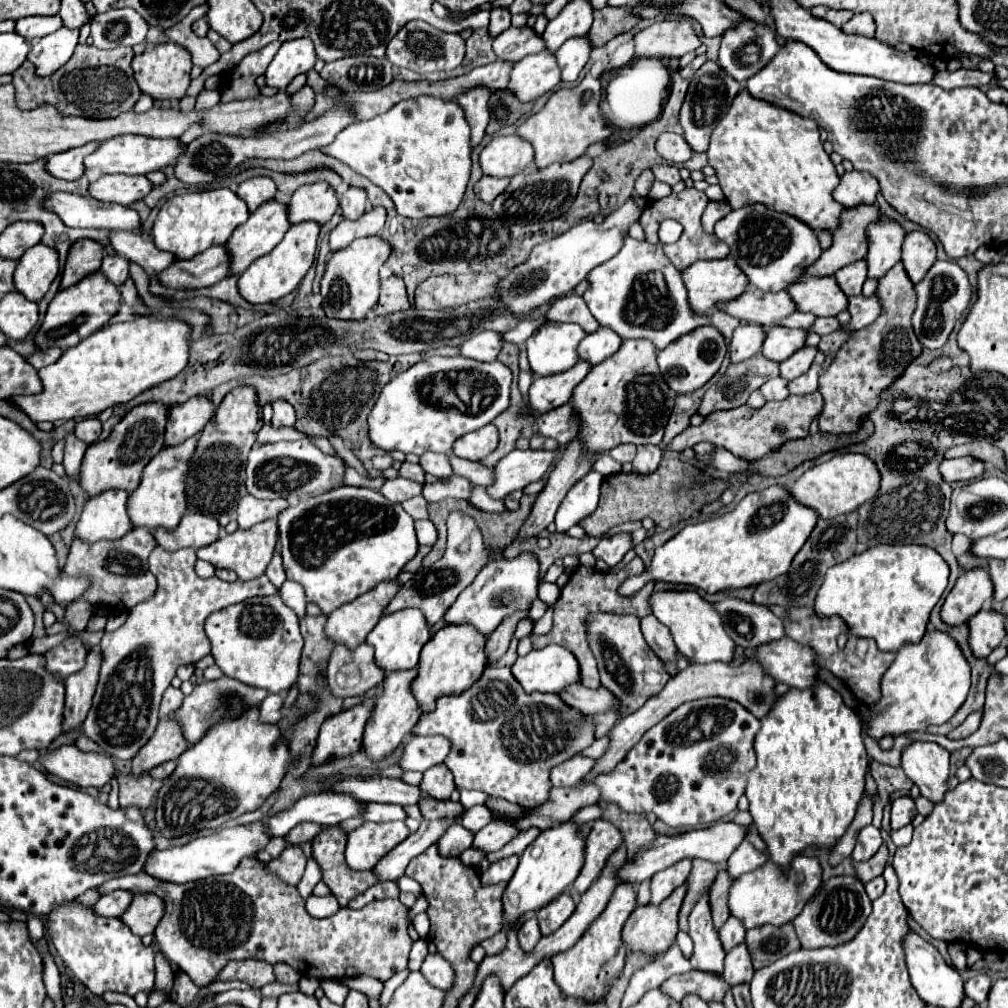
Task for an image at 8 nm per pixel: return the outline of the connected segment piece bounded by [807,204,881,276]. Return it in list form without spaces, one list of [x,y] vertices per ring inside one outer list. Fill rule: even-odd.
[[[875,204],[843,210],[839,228],[833,232],[833,246],[821,254],[821,260],[817,260],[807,274],[833,276],[843,266],[863,260],[867,256],[867,226],[869,222],[877,222],[879,216]]]

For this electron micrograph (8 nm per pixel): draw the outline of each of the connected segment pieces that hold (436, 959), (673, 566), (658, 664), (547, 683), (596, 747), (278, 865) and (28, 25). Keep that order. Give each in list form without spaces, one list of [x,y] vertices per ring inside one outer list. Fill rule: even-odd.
[[[427,954],[421,974],[425,974],[425,978],[441,990],[451,990],[455,984],[455,970],[441,954]]]
[[[783,486],[747,494],[733,512],[699,524],[685,526],[669,542],[655,548],[651,566],[643,574],[625,580],[619,596],[635,596],[647,582],[685,584],[717,594],[729,588],[749,588],[785,574],[793,556],[801,550],[817,522],[817,512],[795,502]]]
[[[597,614],[587,624],[589,628],[589,644],[597,660],[597,668],[601,674],[601,686],[613,692],[621,704],[625,704],[625,716],[637,712],[653,694],[659,694],[667,680],[671,678],[663,662],[653,654],[653,650],[647,646],[641,630],[639,630],[639,618],[637,616],[615,616],[615,614]],[[653,670],[653,684],[645,682],[645,672]]]
[[[549,644],[541,650],[531,650],[527,656],[517,658],[515,664],[511,666],[515,680],[525,688],[525,692],[561,692],[569,684],[579,682],[579,666],[573,654],[559,644]]]
[[[604,736],[603,738],[595,740],[590,747],[583,750],[579,754],[582,756],[591,757],[595,760],[598,760],[605,753],[605,750],[607,750],[608,745],[609,745],[609,736]]]
[[[289,846],[285,848],[279,858],[271,860],[267,866],[269,872],[273,874],[279,874],[279,878],[285,882],[285,884],[299,884],[301,876],[303,876],[303,870],[305,870],[305,864],[307,864],[307,858],[301,850],[301,846]]]
[[[29,16],[29,18],[21,18],[15,24],[15,32],[19,36],[25,36],[25,40],[35,42],[39,38],[43,38],[45,34],[51,34],[55,30],[59,30],[61,18],[59,16]]]

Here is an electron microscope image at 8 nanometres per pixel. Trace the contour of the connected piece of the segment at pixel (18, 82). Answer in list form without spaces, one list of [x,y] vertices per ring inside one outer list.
[[[79,44],[73,56],[51,76],[37,76],[29,62],[13,72],[13,86],[17,94],[17,106],[21,110],[33,110],[41,104],[53,104],[65,116],[87,118],[115,118],[121,112],[129,112],[141,96],[137,80],[131,70],[133,50],[119,46],[113,50],[99,50],[95,46]]]

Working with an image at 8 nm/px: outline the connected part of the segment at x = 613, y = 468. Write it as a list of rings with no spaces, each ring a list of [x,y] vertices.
[[[601,454],[593,468],[597,472],[601,472],[603,476],[611,476],[611,474],[619,474],[621,472],[621,464],[617,460],[613,460],[609,454]]]

